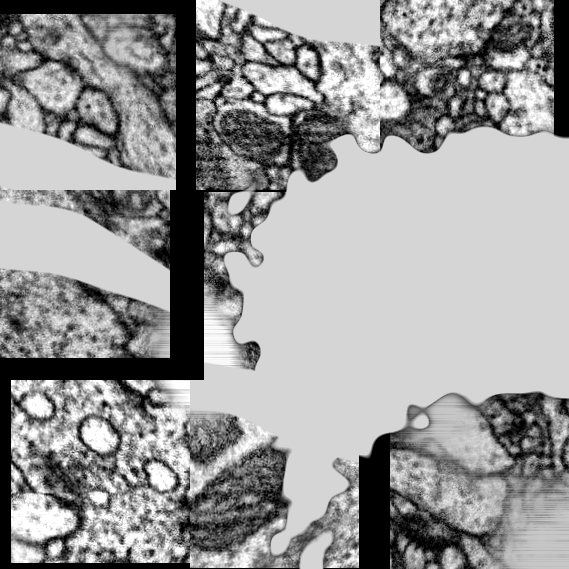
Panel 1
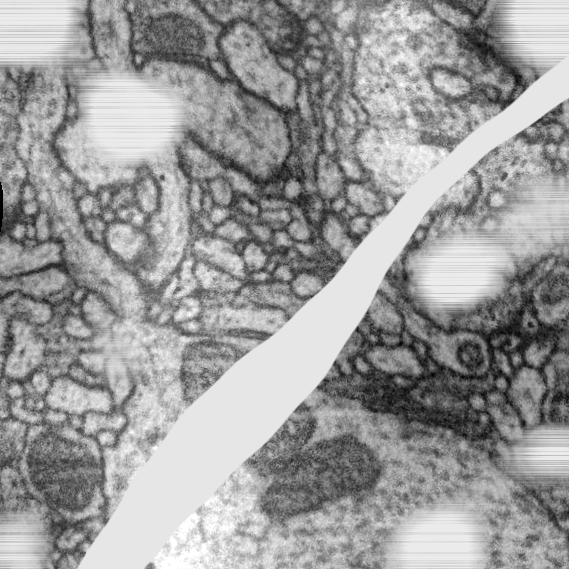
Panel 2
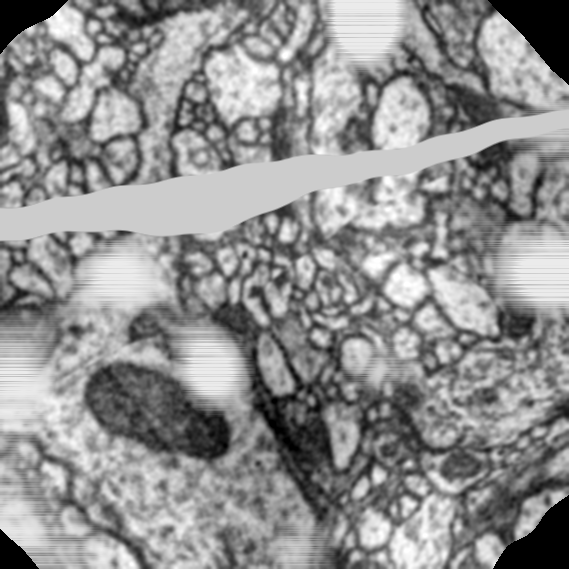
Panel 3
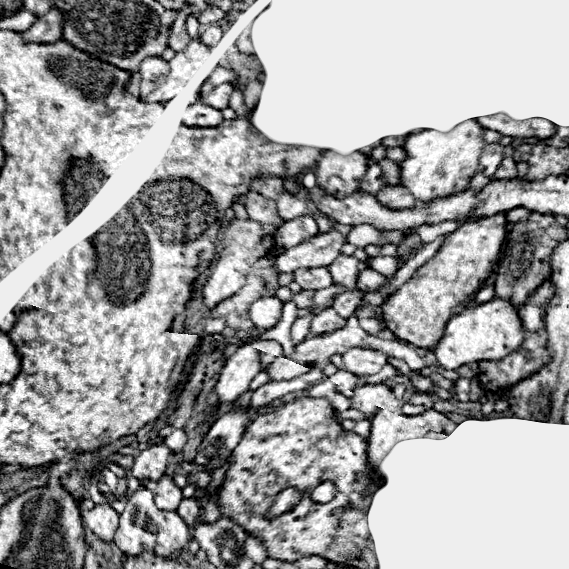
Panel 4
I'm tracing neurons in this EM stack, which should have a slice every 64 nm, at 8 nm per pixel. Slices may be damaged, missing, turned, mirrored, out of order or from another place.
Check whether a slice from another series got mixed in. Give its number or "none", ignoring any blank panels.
none

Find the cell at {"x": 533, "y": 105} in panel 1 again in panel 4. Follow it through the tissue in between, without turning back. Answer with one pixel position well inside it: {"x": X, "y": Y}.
{"x": 142, "y": 525}

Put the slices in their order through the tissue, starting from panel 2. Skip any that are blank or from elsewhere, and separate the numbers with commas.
2, 4, 1, 3

